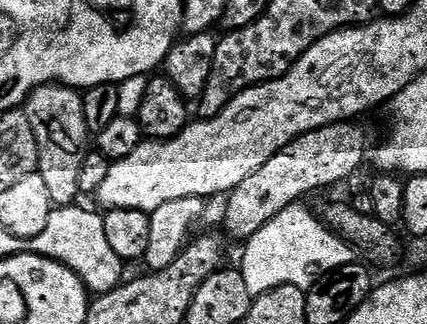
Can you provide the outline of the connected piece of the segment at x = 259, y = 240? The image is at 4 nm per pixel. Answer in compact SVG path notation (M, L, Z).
M301 203L289 206L275 215L263 231L255 231L255 235L244 242L245 254L239 268L247 282L247 291L251 291L254 297L284 285L307 291L318 281L320 273L332 273L334 269L354 264L353 250L336 233L329 232L318 218L317 222L303 206Z

